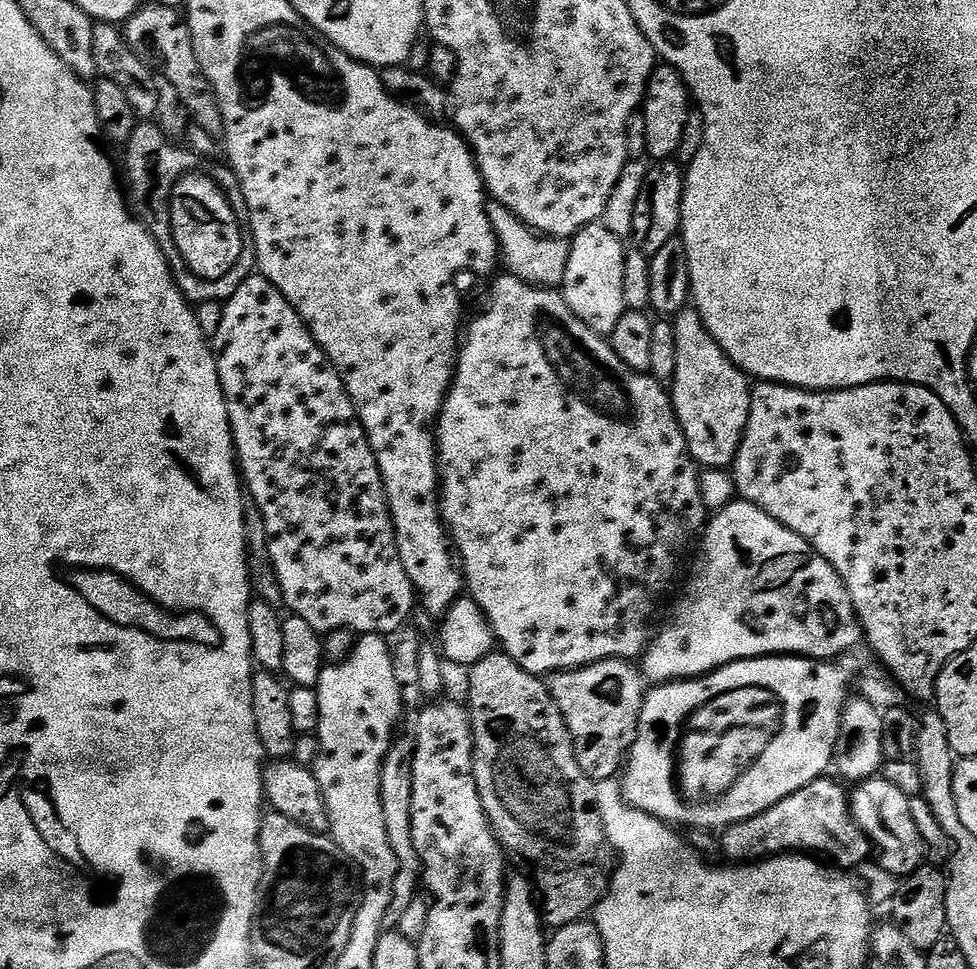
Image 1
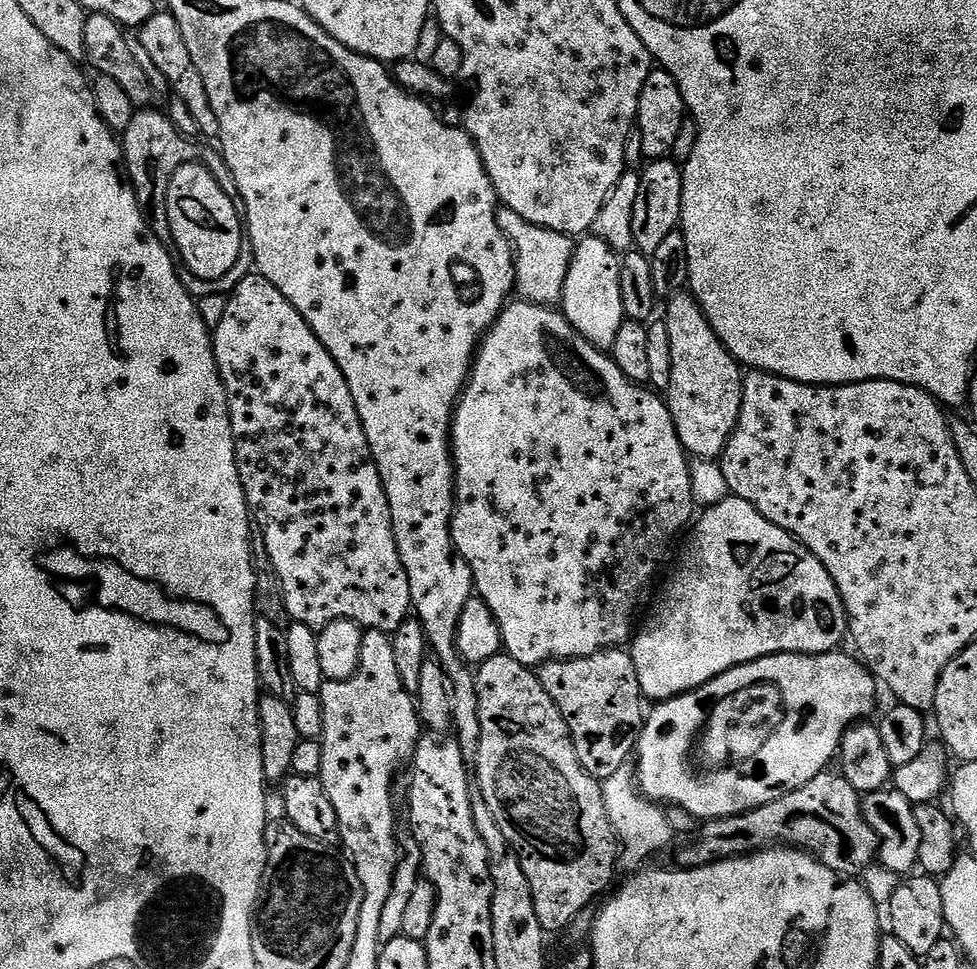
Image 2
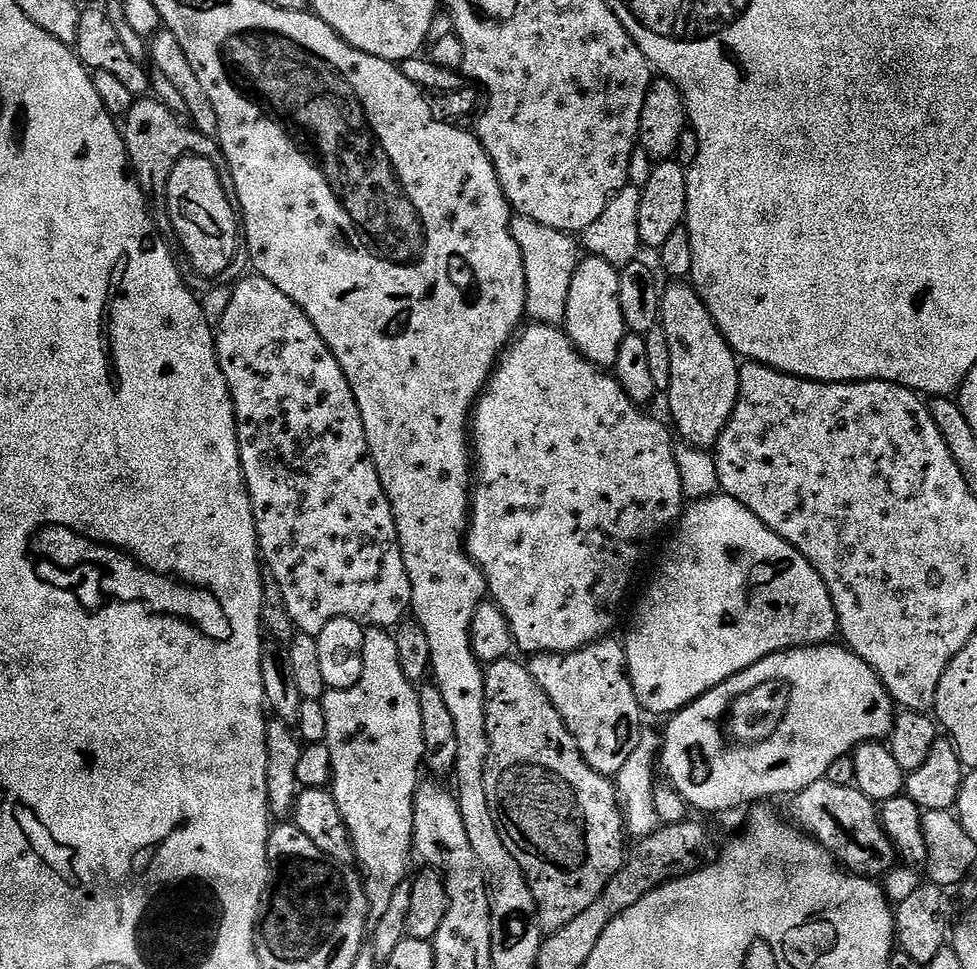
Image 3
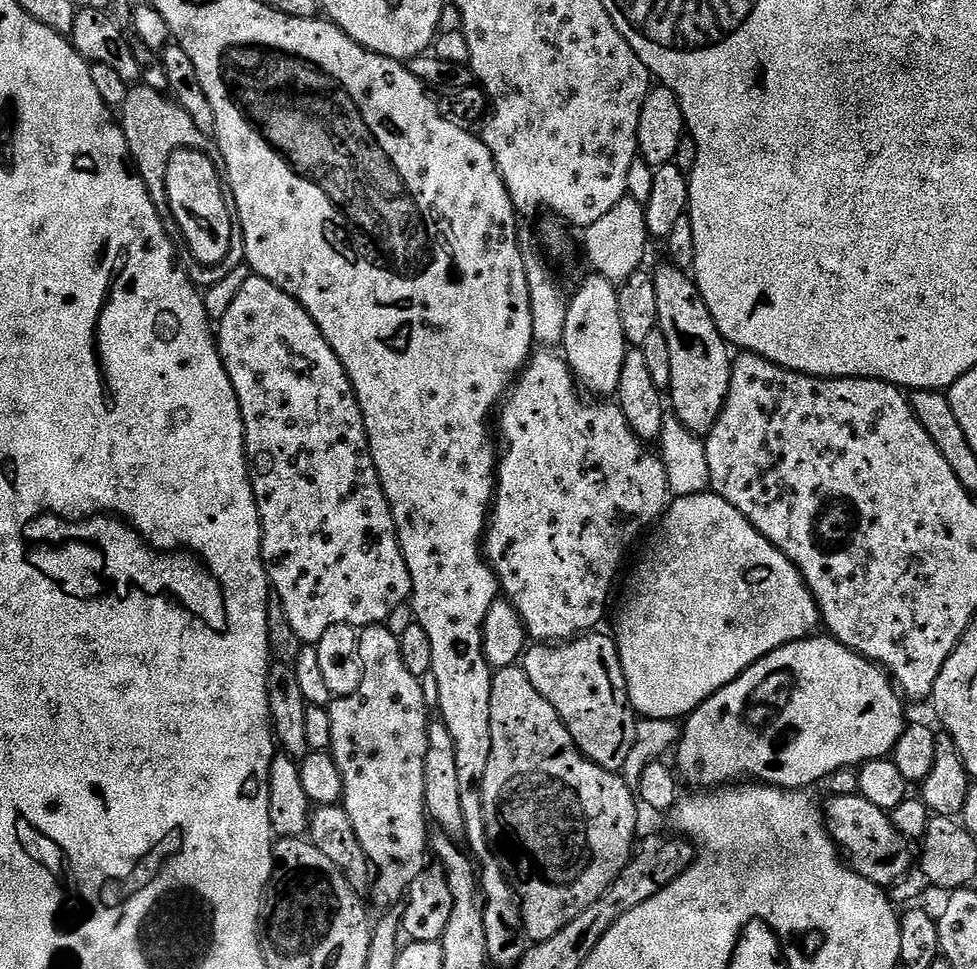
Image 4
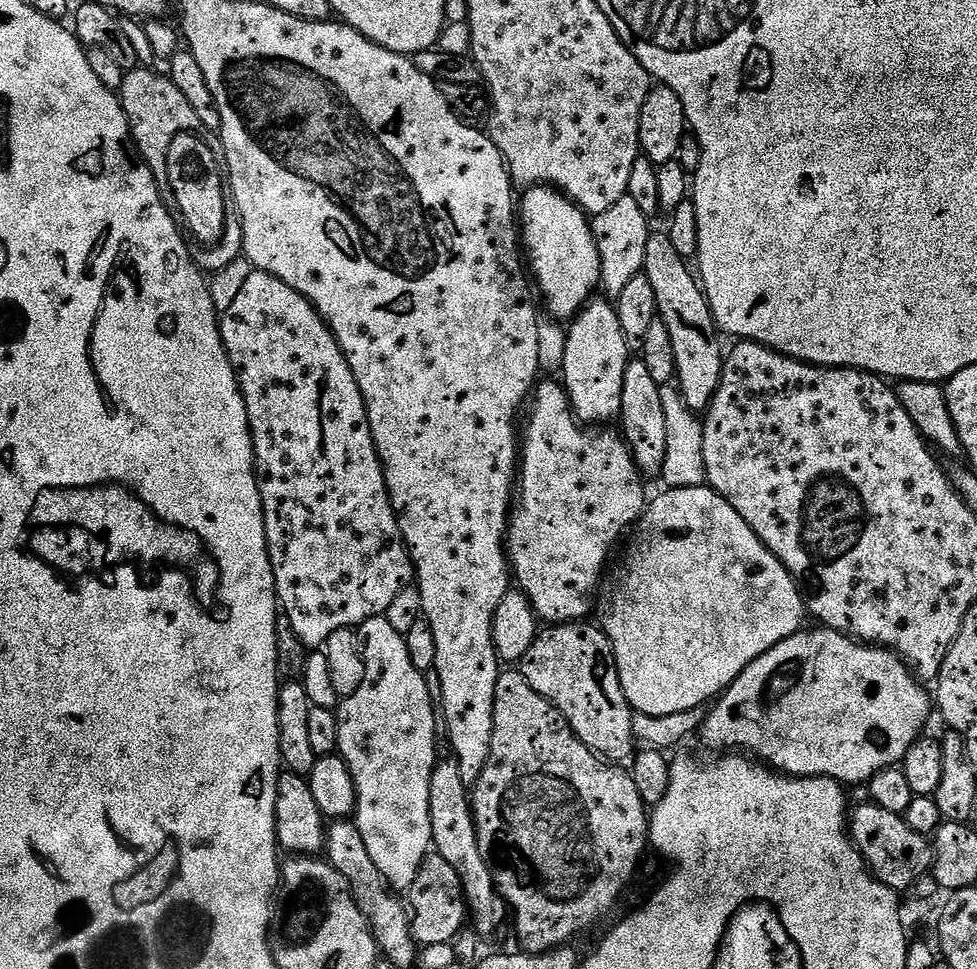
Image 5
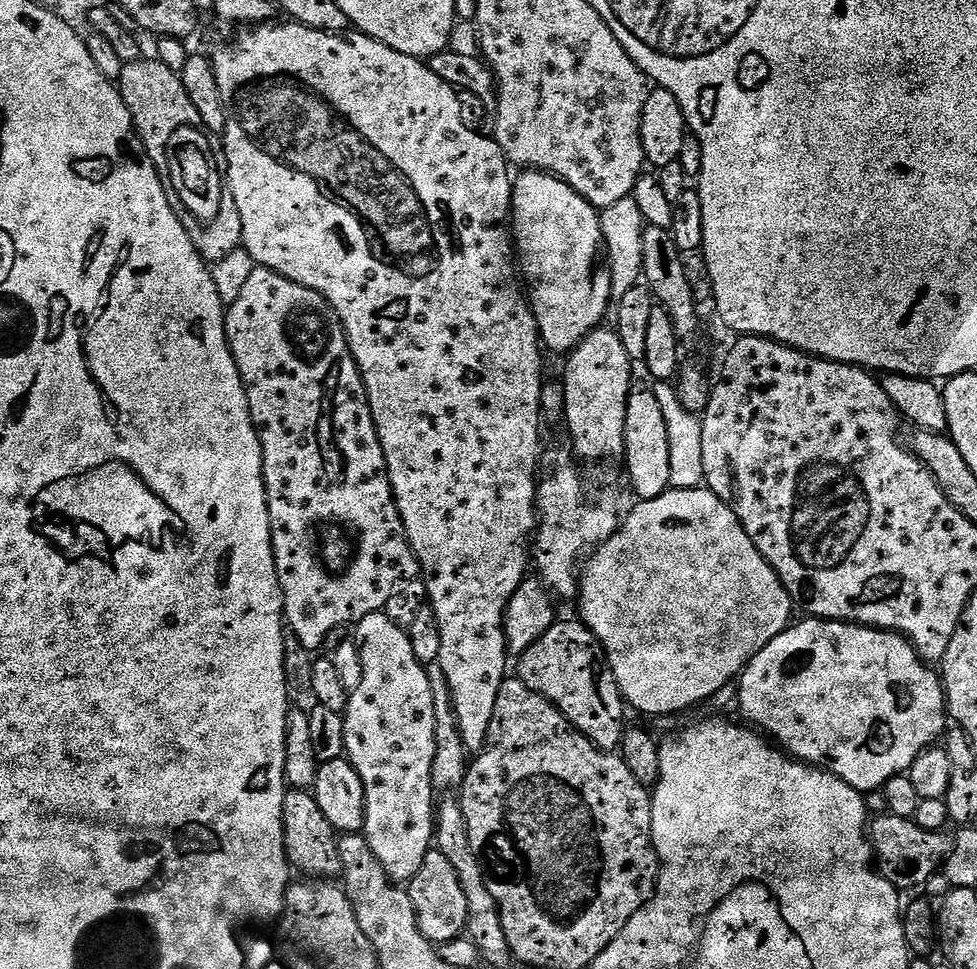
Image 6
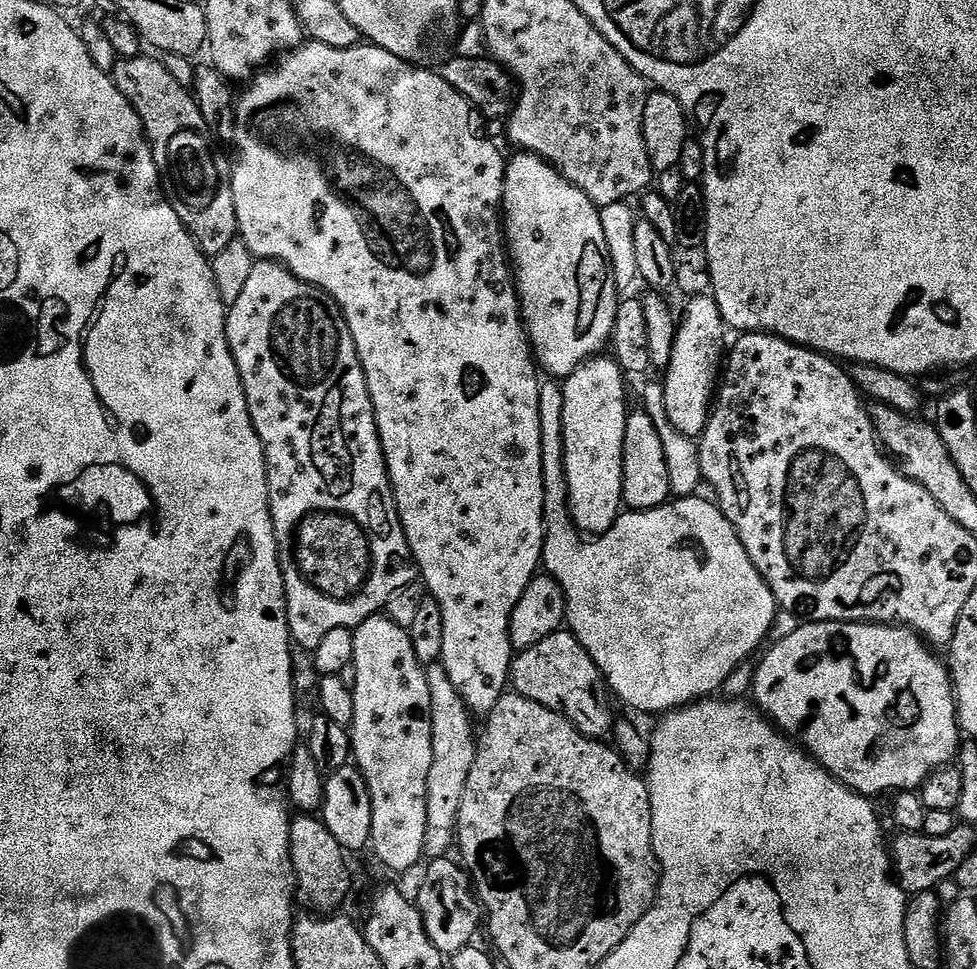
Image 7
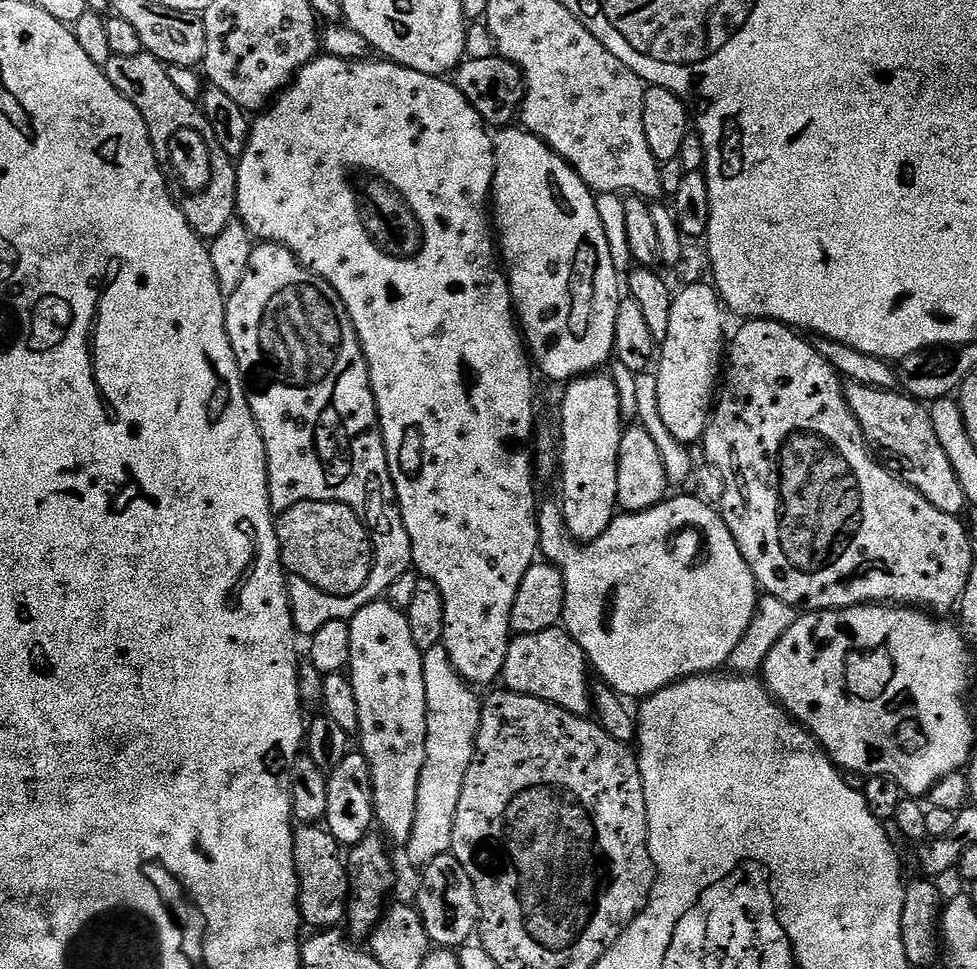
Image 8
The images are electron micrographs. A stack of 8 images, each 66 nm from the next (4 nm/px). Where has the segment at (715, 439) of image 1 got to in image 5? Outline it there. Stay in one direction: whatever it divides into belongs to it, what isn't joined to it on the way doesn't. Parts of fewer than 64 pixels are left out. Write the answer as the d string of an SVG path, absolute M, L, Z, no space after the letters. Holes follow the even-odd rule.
M653 231L649 235L642 274L650 278L650 286L654 286L658 319L666 326L666 330L670 330L680 396L691 412L704 414L712 405L720 385L725 353L720 352L721 337L718 335L716 319L712 317L708 300L704 296L704 289L698 283L693 269L692 272L688 269L688 264L686 257L674 250L674 242L670 242L667 231Z

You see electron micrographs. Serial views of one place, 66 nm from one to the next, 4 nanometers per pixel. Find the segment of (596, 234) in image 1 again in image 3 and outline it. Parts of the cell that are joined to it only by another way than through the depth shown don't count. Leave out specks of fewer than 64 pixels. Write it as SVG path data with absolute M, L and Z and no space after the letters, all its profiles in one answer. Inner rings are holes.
M588 254L581 259L570 282L570 298L562 327L567 332L572 347L597 366L615 365L620 344L626 335L622 306L618 302L619 281L617 265L606 262L601 256Z

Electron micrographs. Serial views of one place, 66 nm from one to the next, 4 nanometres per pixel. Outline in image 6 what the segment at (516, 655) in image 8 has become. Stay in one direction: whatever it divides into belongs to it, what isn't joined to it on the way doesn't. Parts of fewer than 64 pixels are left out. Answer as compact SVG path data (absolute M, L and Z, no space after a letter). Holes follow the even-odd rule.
M579 619L563 620L553 624L530 650L518 657L518 678L531 692L537 692L552 703L591 744L604 752L616 752L626 729L626 701L620 695L618 682L602 659L592 633Z

